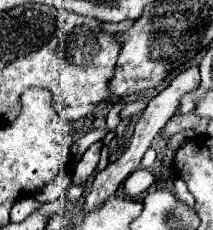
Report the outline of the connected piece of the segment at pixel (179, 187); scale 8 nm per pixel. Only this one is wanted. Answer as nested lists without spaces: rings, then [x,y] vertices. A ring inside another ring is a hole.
[[[177,178],[177,180],[174,181],[173,185],[175,197],[178,200],[185,202],[189,206],[194,206],[195,199],[193,195],[189,192],[185,182],[182,181],[180,178]]]

